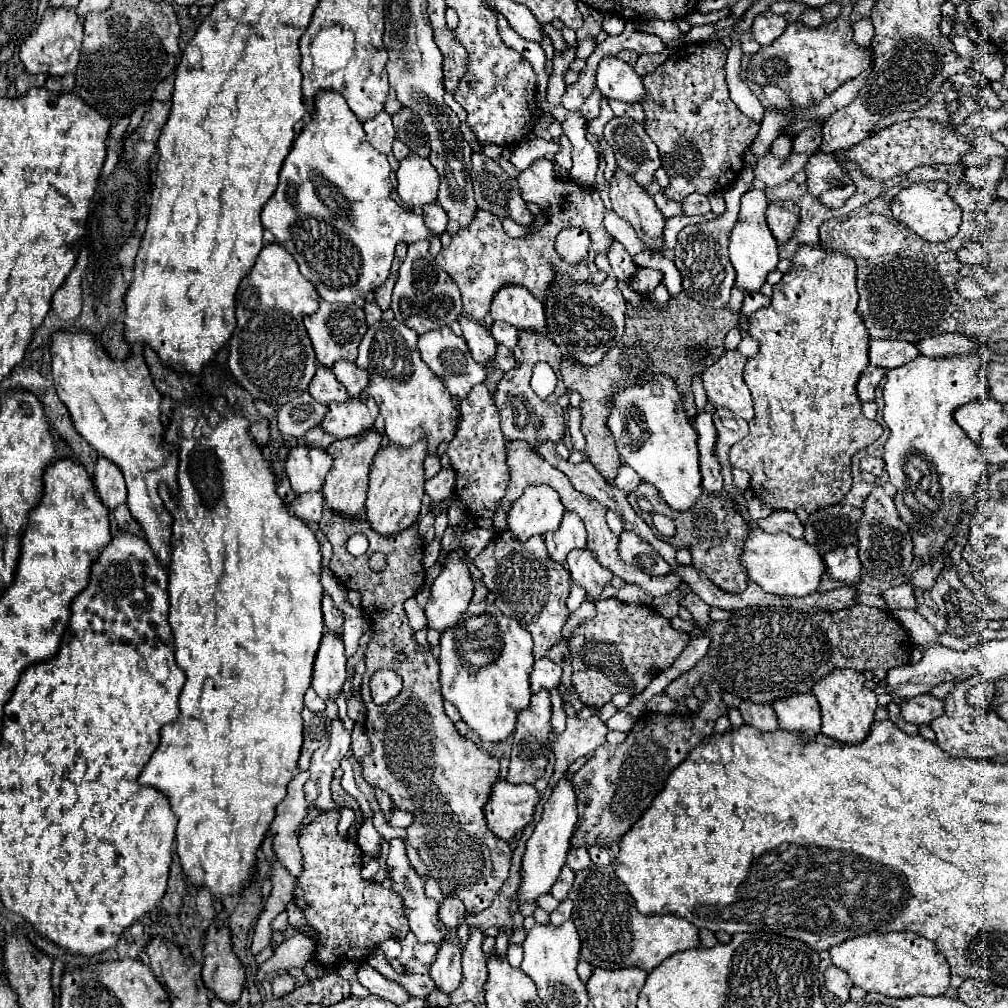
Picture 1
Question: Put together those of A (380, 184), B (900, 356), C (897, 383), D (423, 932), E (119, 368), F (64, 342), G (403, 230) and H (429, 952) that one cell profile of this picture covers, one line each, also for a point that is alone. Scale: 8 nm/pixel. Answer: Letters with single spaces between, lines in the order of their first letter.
A G
B
C
D
E F
H

